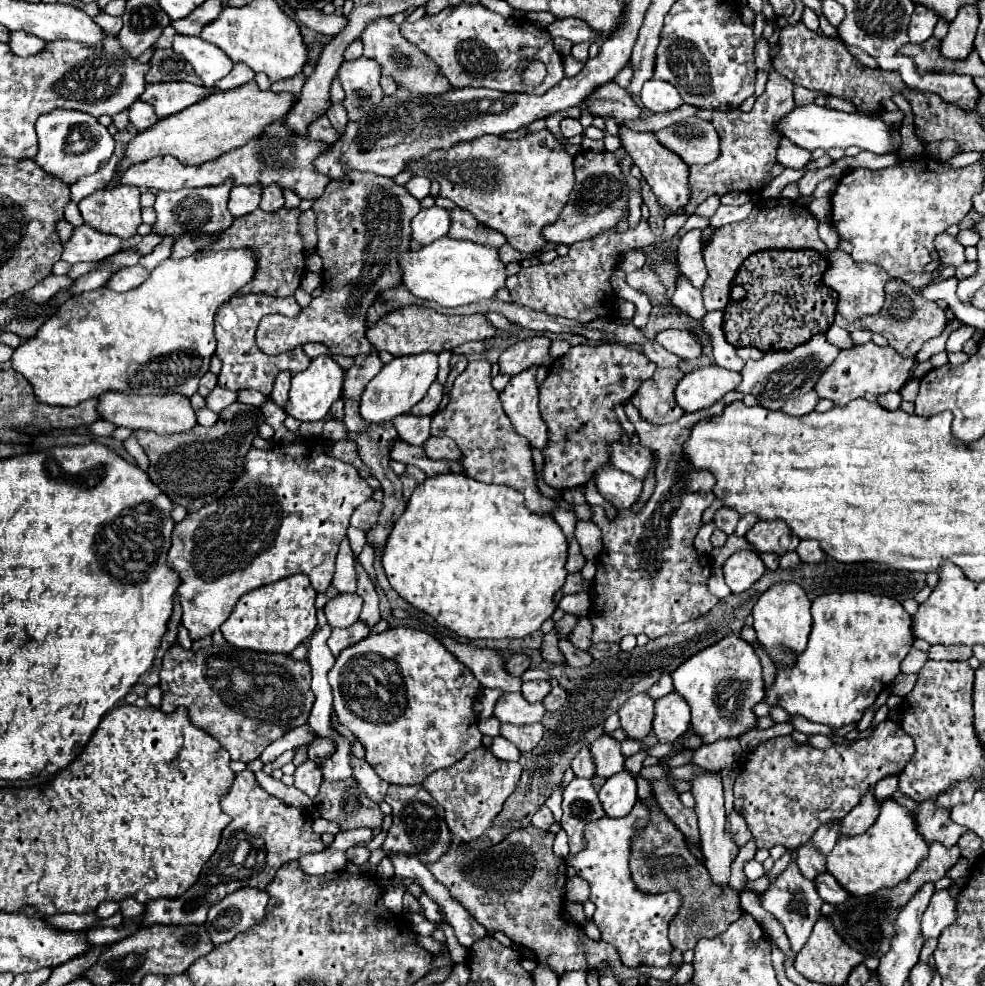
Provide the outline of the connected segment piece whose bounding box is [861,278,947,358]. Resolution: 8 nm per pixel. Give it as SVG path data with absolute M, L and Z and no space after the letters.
M889 280L887 286L885 286L885 306L881 308L881 314L871 314L871 316L865 316L861 318L861 326L865 330L871 330L871 332L877 332L881 336L885 336L889 340L889 346L895 348L899 354L903 356L909 356L913 358L925 340L929 338L935 338L943 332L947 324L947 318L945 318L945 310L937 304L937 302L931 302L931 300L925 300L921 290L905 284L903 280Z

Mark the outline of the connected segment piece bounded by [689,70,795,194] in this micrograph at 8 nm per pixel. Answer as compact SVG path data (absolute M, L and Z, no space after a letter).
M773 70L769 74L765 92L755 100L755 106L751 112L745 114L739 108L727 110L727 112L700 110L697 116L711 122L719 134L720 152L711 164L689 166L689 190L691 192L707 190L711 194L725 194L731 190L739 190L739 192L759 190L767 182L771 168L777 162L776 151L779 138L777 138L777 132L773 130L773 122L785 116L793 106L795 106L793 84Z

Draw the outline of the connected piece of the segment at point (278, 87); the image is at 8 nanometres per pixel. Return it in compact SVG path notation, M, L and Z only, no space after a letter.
M303 70L297 78L289 78L285 82L273 82L271 84L271 90L273 92L291 92L291 94L297 96L301 92L303 84L305 84L305 78L307 78L307 70Z

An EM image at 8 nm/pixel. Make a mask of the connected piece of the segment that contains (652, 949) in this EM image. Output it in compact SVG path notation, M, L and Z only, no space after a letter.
M637 802L625 818L601 818L585 826L585 848L577 854L569 854L565 860L575 872L591 884L589 900L597 906L593 922L601 930L601 938L613 944L625 966L667 966L669 952L673 950L667 928L669 920L681 906L677 892L667 894L643 894L635 888L629 874L629 844L631 836L647 822L647 810Z

